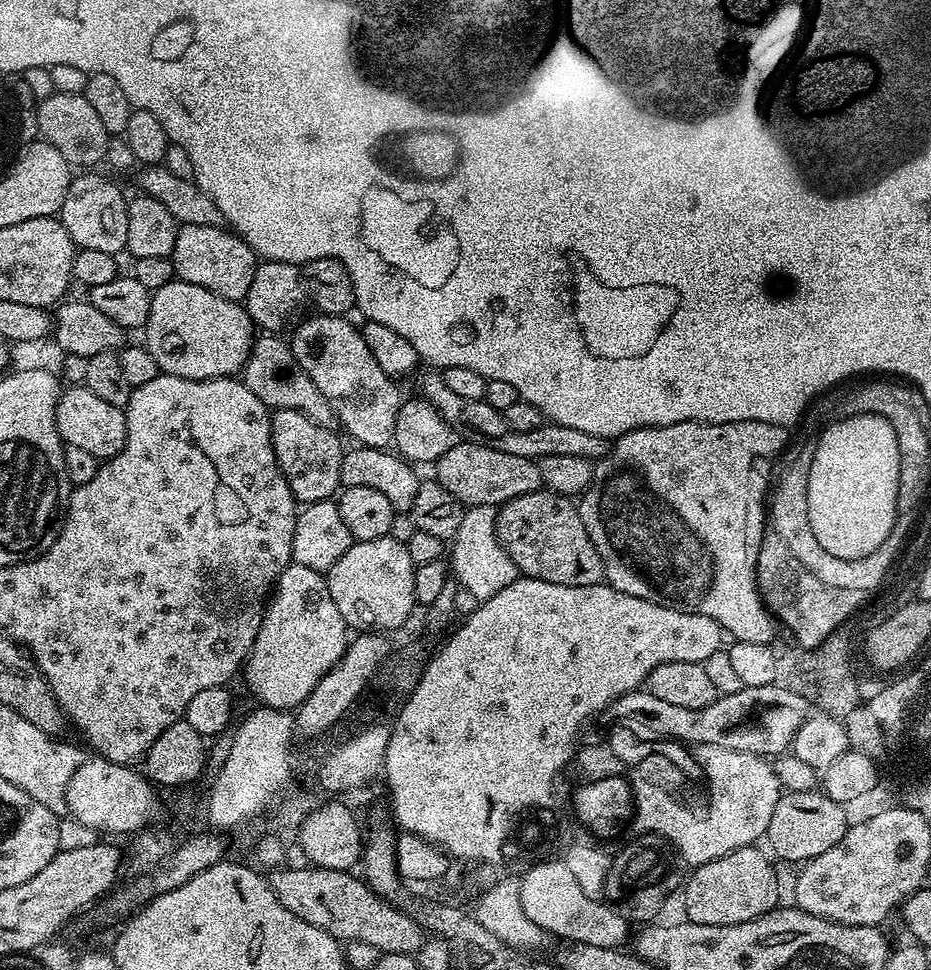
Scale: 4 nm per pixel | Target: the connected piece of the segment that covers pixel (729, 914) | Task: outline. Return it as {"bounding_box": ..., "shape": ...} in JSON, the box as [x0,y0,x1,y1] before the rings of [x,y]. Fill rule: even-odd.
{"bounding_box":[682,846,781,924],"shape":[[[749,846],[739,848],[722,858],[714,858],[705,864],[695,865],[691,869],[692,877],[688,885],[682,888],[684,901],[686,902],[686,914],[693,924],[737,924],[738,922],[750,922],[762,914],[772,911],[781,903],[780,880],[772,869],[773,861],[767,851],[759,852],[759,847]]]}

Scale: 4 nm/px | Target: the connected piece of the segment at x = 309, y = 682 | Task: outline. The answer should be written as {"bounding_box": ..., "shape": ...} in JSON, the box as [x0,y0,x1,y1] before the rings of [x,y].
{"bounding_box":[242,563,350,710],"shape":[[[291,563],[286,570],[282,570],[276,580],[276,587],[270,593],[260,629],[254,638],[254,646],[242,669],[242,677],[244,676],[249,690],[260,699],[259,703],[263,707],[295,710],[318,686],[320,679],[342,658],[348,648],[349,639],[350,629],[342,614],[338,614],[334,598],[330,598],[327,579],[306,566]]]}

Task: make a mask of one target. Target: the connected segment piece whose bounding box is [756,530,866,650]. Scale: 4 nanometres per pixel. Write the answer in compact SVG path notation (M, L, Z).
M772 530L765 531L760 543L760 553L756 563L756 585L760 587L760 599L764 601L768 611L779 623L781 620L780 624L792 633L795 643L805 650L816 648L824 639L830 638L839 627L847 625L851 621L851 616L856 611L859 613L866 604L866 601L864 602L866 593L862 590L838 590L834 586L826 586L826 582L818 582L818 578L808 573L806 566L802 566L802 562L798 562L798 558L790 554L788 540Z

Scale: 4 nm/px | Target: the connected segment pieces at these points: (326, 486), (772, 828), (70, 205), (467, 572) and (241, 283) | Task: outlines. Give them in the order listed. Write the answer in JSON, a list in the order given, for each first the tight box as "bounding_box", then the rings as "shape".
[{"bounding_box":[271,409,344,504],"shape":[[[277,409],[272,415],[271,438],[279,463],[292,496],[302,504],[331,499],[341,487],[341,462],[344,445],[327,425],[318,424],[296,410]]]},{"bounding_box":[766,791,850,862],"shape":[[[785,791],[774,806],[774,814],[770,814],[766,841],[768,840],[767,847],[771,855],[781,856],[784,860],[807,862],[825,850],[830,850],[834,842],[842,842],[842,838],[848,833],[850,819],[848,820],[844,812],[847,812],[845,805],[834,802],[829,796],[825,796],[823,791]]]},{"bounding_box":[58,174,129,256],"shape":[[[80,174],[73,179],[66,190],[66,198],[60,207],[58,218],[66,226],[70,238],[77,249],[102,250],[116,256],[128,247],[126,230],[128,229],[129,197],[112,180],[104,176]]]},{"bounding_box":[450,505,520,601],"shape":[[[471,505],[465,509],[458,532],[450,542],[451,573],[461,589],[472,594],[477,601],[489,600],[520,576],[513,560],[506,554],[496,536],[496,513],[497,509],[493,505]]]},{"bounding_box":[170,224,258,302],"shape":[[[193,224],[179,225],[176,229],[174,250],[172,251],[170,259],[176,271],[175,279],[185,280],[194,286],[202,286],[222,298],[235,300],[237,302],[245,299],[247,291],[250,290],[251,283],[254,281],[258,265],[256,251],[253,250],[242,237],[236,235],[234,231],[224,226],[215,228],[214,226],[194,226]]]}]

